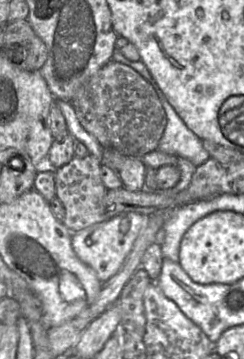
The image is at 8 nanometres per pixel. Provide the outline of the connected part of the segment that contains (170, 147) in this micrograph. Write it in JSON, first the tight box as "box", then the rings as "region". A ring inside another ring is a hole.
{"box":[112,47,210,166],"region":[[[115,47],[112,60],[127,65],[140,73],[154,88],[166,112],[167,122],[163,135],[158,144],[158,151],[180,156],[199,166],[210,158],[203,146],[202,140],[193,133],[168,102],[159,85],[152,77],[146,65],[140,61],[131,61]]]}

